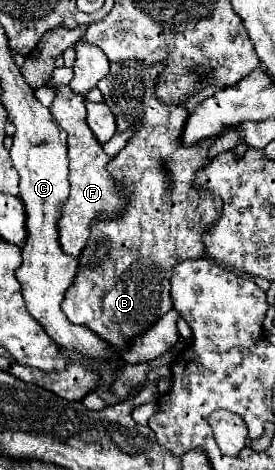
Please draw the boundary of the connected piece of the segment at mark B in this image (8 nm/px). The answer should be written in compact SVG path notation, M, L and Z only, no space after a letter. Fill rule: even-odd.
M138 62L112 64L110 74L98 82L100 92L106 98L104 102L110 106L110 110L116 116L118 130L140 124L140 128L134 132L128 144L108 164L110 174L120 184L130 188L130 204L122 216L118 218L100 216L92 224L88 246L80 256L80 270L76 274L76 282L68 288L66 298L62 302L62 312L72 324L90 328L94 334L98 334L118 350L128 350L132 340L148 332L158 322L158 318L164 316L166 308L172 308L170 276L172 276L174 264L182 260L204 258L202 238L208 232L208 228L212 228L214 222L218 222L222 212L220 198L214 198L208 192L198 192L196 188L192 188L196 170L204 168L204 164L208 162L208 148L214 142L214 138L202 140L194 146L180 144L180 134L188 114L184 110L184 104L168 106L156 100L154 84L156 84L158 72L162 72L162 64L156 64L152 68L144 68ZM168 180L174 182L172 188L168 188Z

